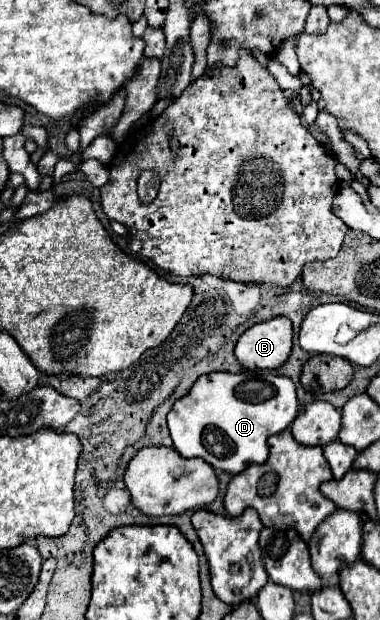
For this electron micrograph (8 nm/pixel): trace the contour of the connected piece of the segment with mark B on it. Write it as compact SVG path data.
M286 317L252 325L236 343L236 359L248 371L278 369L292 349L292 323Z

